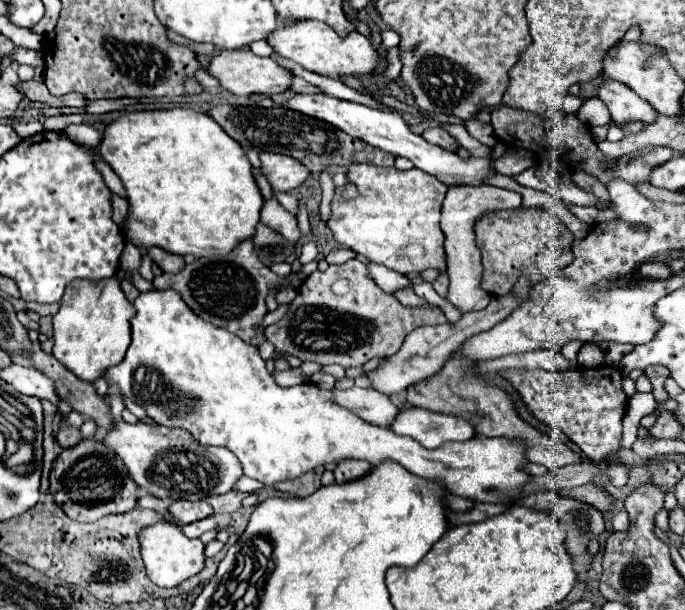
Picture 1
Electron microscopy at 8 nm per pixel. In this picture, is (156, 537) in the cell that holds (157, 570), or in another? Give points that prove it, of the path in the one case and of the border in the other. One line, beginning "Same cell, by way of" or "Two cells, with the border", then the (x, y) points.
Same cell, by way of (153, 554)

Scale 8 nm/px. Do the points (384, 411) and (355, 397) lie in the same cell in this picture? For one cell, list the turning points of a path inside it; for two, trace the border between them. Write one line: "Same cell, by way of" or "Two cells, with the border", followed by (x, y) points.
Same cell, by way of (371, 401)

